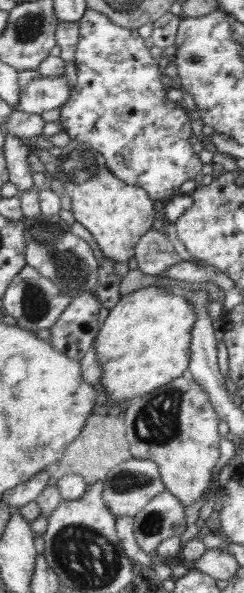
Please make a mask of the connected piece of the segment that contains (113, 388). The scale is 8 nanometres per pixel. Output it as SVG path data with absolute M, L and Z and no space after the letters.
M151 284L125 295L110 310L95 339L95 350L103 366L100 384L110 405L142 396L155 388L188 375L190 343L196 308L181 295Z

